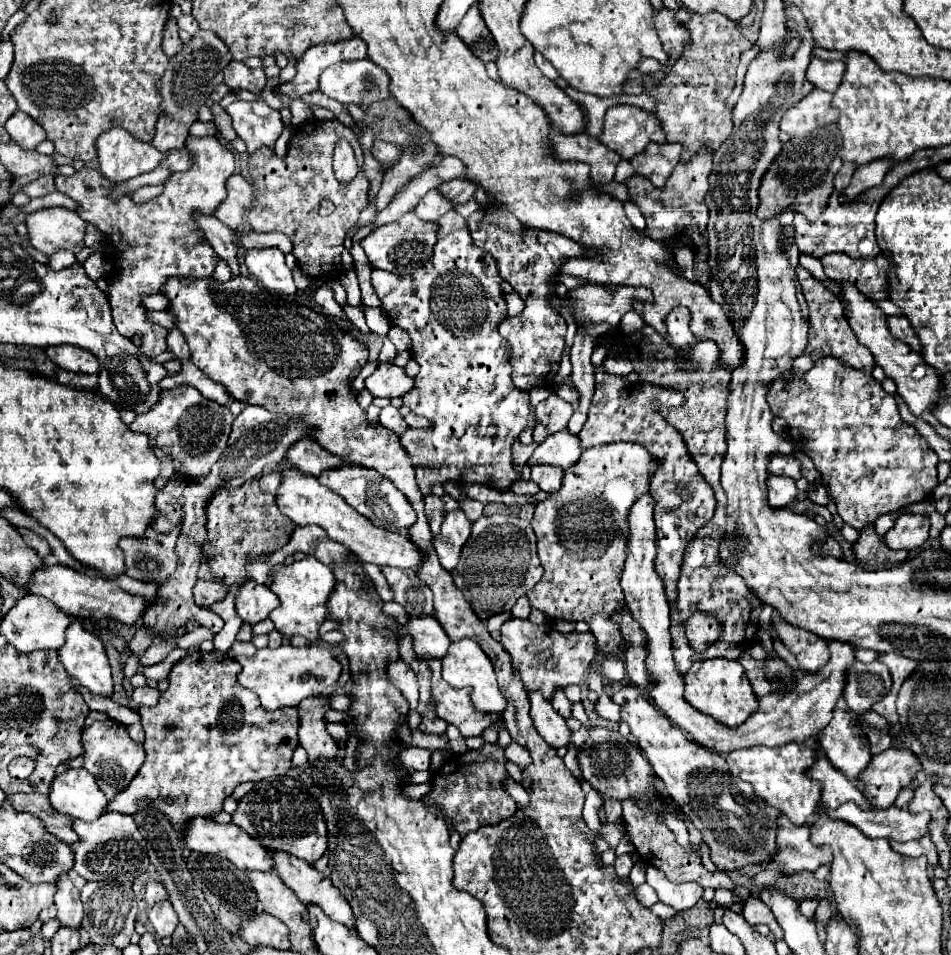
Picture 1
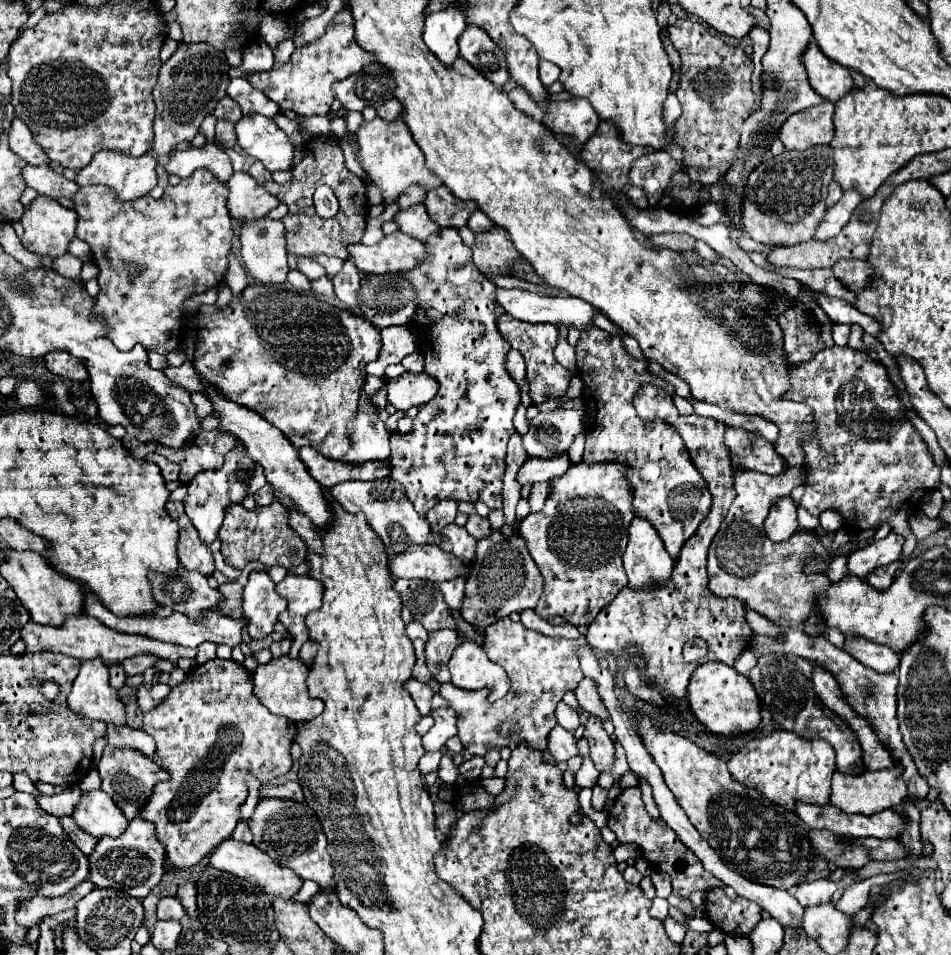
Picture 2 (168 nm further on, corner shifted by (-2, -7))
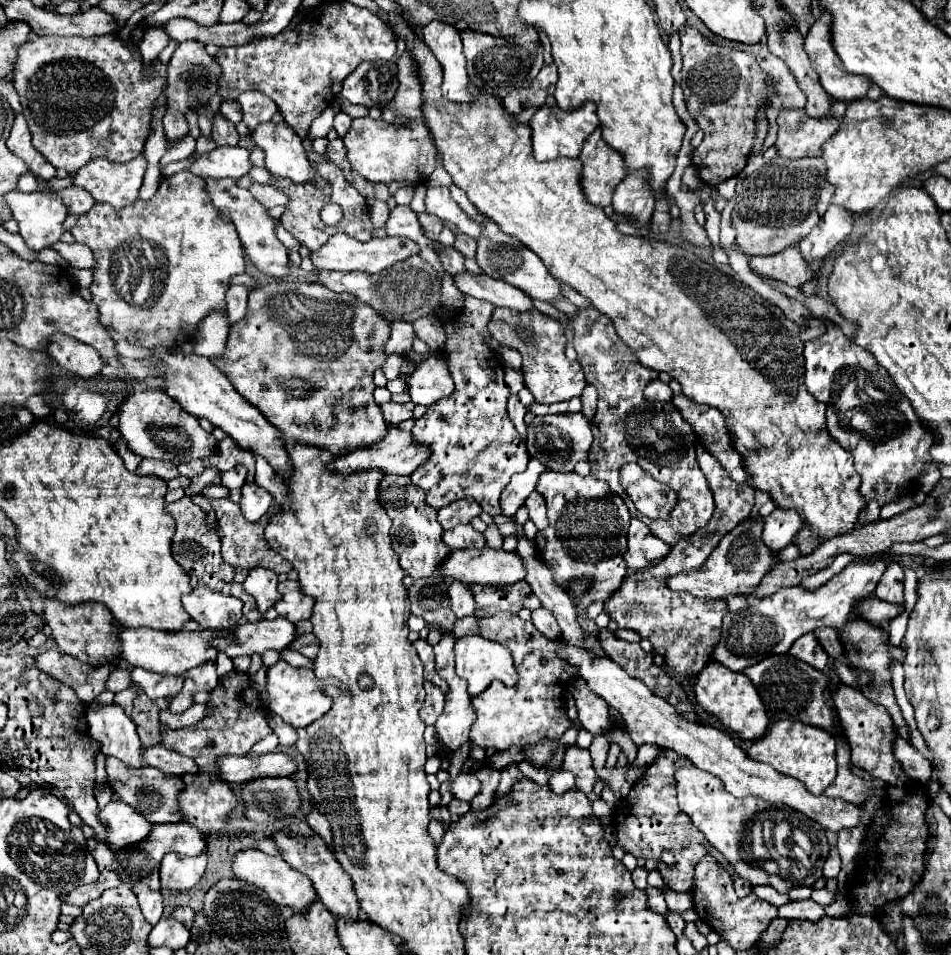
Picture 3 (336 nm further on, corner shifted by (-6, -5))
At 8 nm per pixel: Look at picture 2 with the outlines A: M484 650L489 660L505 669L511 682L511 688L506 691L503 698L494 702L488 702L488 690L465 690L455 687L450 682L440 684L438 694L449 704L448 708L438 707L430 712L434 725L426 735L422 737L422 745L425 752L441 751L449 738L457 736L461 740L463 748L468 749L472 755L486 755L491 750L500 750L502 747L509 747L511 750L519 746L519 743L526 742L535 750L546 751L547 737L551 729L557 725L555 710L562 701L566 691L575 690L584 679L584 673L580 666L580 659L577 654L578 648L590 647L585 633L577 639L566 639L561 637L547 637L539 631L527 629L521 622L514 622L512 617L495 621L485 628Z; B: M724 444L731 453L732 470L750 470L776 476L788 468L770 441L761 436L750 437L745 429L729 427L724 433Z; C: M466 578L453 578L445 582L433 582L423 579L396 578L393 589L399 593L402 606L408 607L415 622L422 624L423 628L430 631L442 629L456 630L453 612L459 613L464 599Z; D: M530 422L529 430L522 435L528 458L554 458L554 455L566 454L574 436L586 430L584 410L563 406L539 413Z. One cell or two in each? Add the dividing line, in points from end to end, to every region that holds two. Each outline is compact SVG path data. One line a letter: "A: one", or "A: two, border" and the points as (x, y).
A: two, border (448, 708), (450, 707), (457, 716), (455, 723), (456, 735)
B: one
C: two, border (439, 583), (437, 586), (443, 599), (447, 607), (453, 611)
D: one

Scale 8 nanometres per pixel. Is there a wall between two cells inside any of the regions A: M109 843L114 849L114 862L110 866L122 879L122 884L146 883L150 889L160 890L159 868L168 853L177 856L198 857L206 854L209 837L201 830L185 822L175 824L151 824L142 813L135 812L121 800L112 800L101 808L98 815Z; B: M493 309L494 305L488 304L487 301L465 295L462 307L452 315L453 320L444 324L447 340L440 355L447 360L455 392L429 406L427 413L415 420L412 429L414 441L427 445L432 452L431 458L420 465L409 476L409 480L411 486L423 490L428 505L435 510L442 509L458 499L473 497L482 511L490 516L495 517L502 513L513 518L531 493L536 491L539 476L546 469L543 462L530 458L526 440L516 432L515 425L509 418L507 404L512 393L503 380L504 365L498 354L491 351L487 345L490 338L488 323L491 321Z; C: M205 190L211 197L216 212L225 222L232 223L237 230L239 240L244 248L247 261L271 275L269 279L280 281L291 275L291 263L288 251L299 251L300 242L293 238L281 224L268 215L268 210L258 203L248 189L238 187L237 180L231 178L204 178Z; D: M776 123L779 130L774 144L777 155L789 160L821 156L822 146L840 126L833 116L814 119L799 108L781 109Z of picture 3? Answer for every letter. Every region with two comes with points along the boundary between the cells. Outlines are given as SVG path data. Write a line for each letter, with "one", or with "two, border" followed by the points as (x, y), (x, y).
A: two, border (152, 824), (148, 836), (138, 844), (114, 849)
B: two, border (530, 458), (526, 467), (518, 471), (502, 490), (498, 498), (499, 507), (502, 512)
C: two, border (277, 222), (274, 226), (274, 235), (288, 250)
D: one

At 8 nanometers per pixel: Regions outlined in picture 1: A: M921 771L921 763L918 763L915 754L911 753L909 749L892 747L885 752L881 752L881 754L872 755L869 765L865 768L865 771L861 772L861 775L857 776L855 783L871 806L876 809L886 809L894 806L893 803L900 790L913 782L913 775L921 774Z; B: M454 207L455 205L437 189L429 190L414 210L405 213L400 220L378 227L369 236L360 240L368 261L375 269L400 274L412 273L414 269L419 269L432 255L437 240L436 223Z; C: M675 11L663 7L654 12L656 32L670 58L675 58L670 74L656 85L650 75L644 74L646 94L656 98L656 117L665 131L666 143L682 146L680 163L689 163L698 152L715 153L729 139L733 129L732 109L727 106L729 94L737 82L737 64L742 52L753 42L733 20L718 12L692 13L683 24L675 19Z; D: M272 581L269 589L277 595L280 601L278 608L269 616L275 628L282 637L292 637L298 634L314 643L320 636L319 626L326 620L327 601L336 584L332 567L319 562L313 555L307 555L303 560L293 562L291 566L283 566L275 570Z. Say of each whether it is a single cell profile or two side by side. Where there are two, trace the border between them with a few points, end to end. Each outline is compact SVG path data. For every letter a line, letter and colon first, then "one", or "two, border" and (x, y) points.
A: one
B: two, border (414, 210), (413, 212), (419, 218), (425, 222), (435, 224)
C: two, border (683, 24), (683, 27), (688, 32), (688, 41), (683, 46), (680, 56), (676, 59)
D: one

